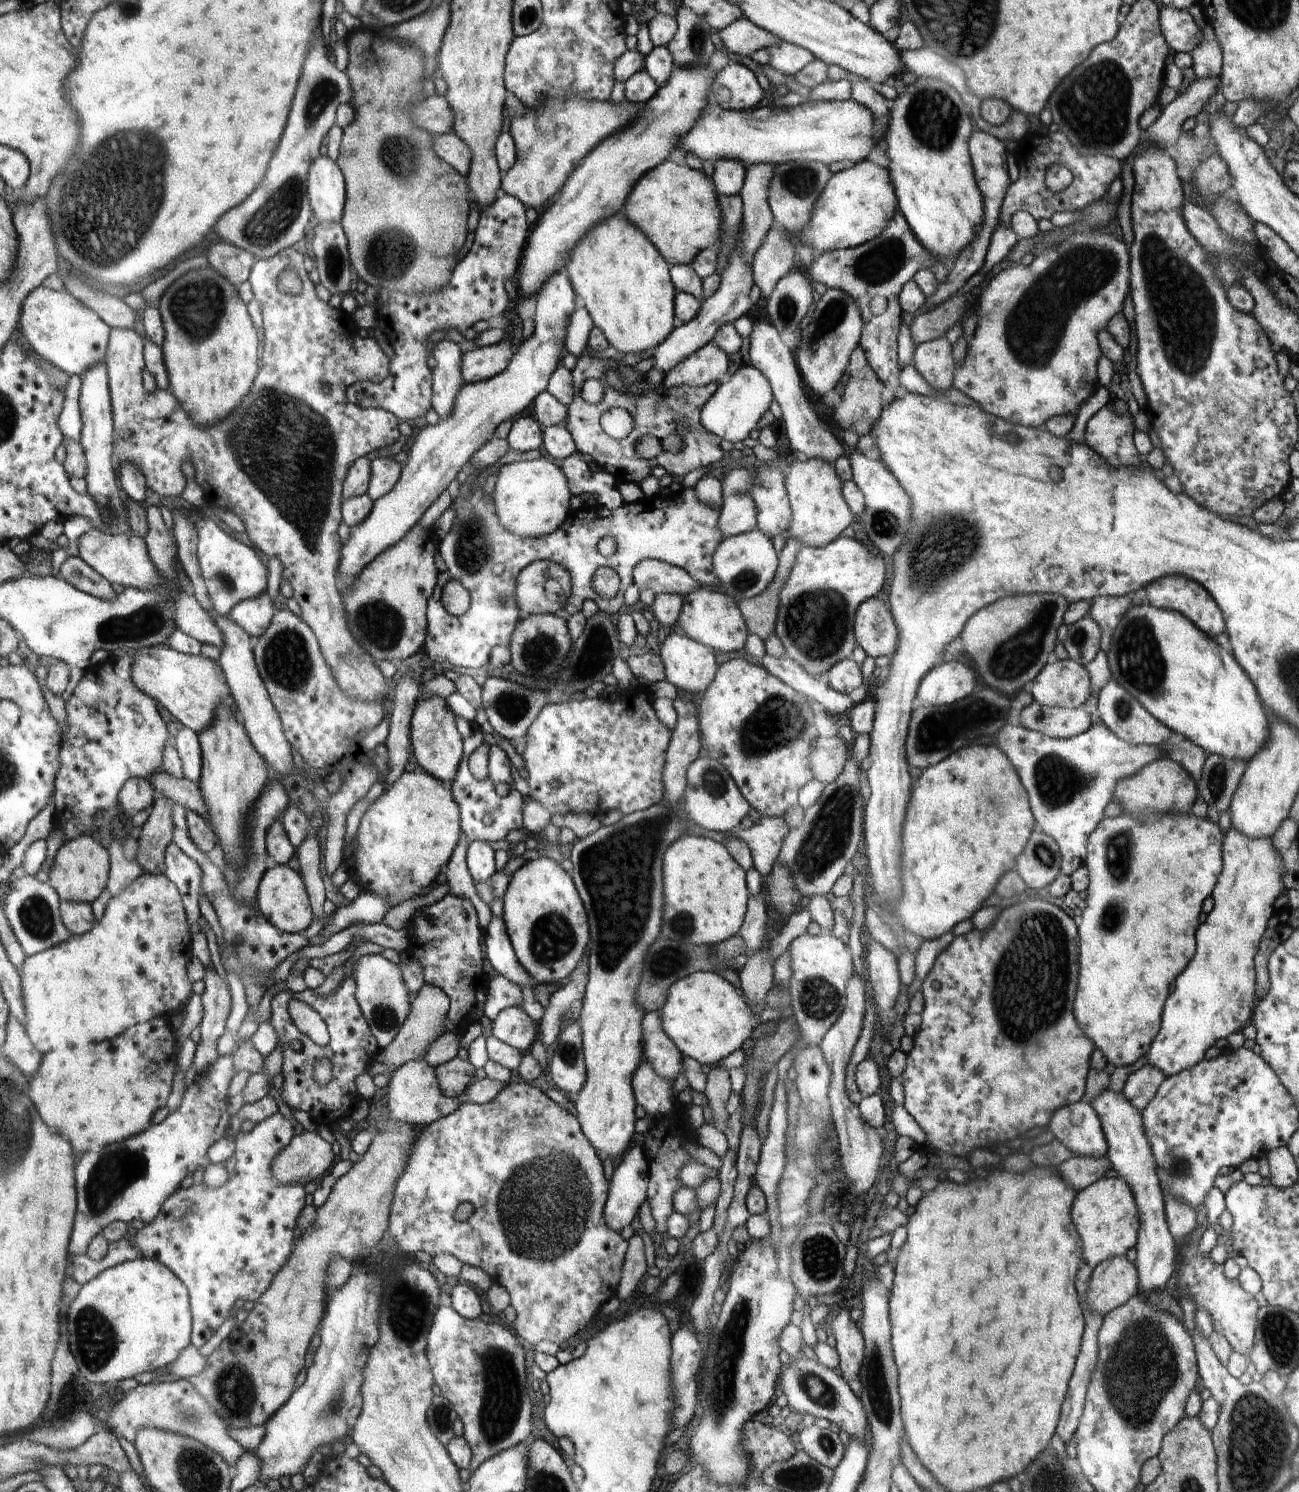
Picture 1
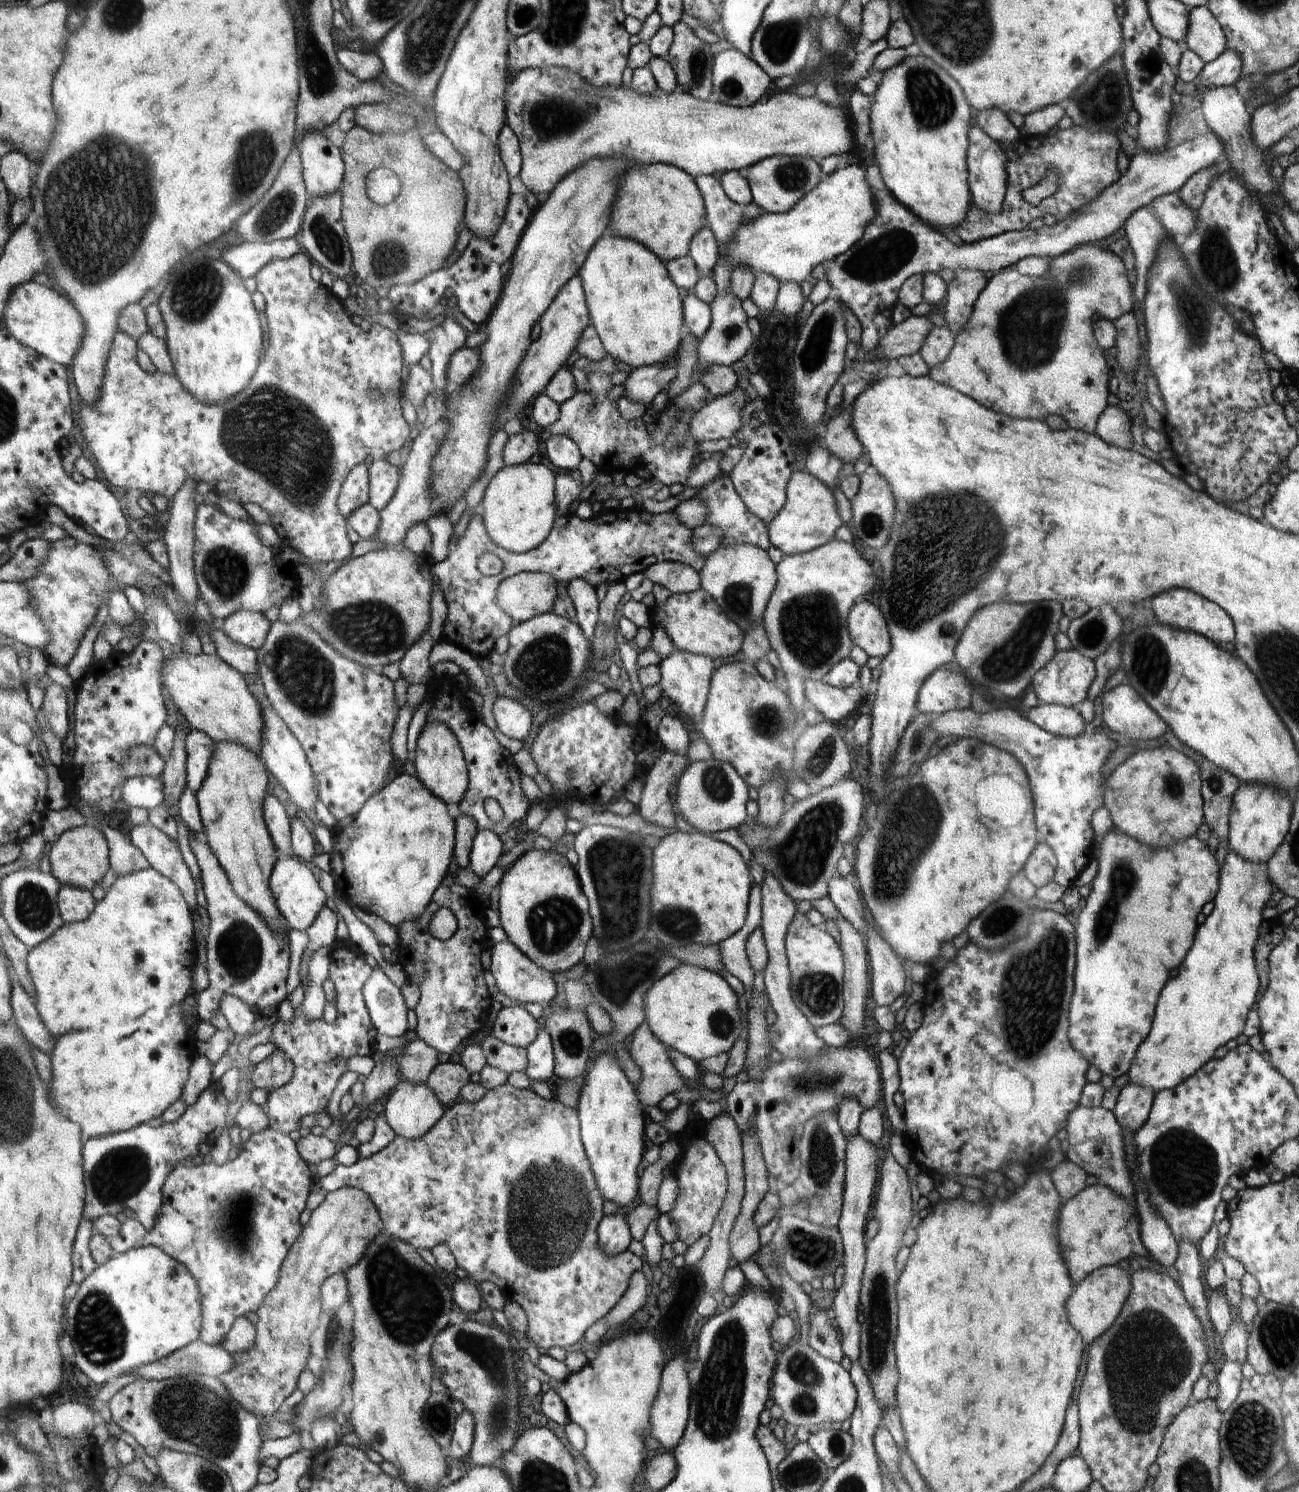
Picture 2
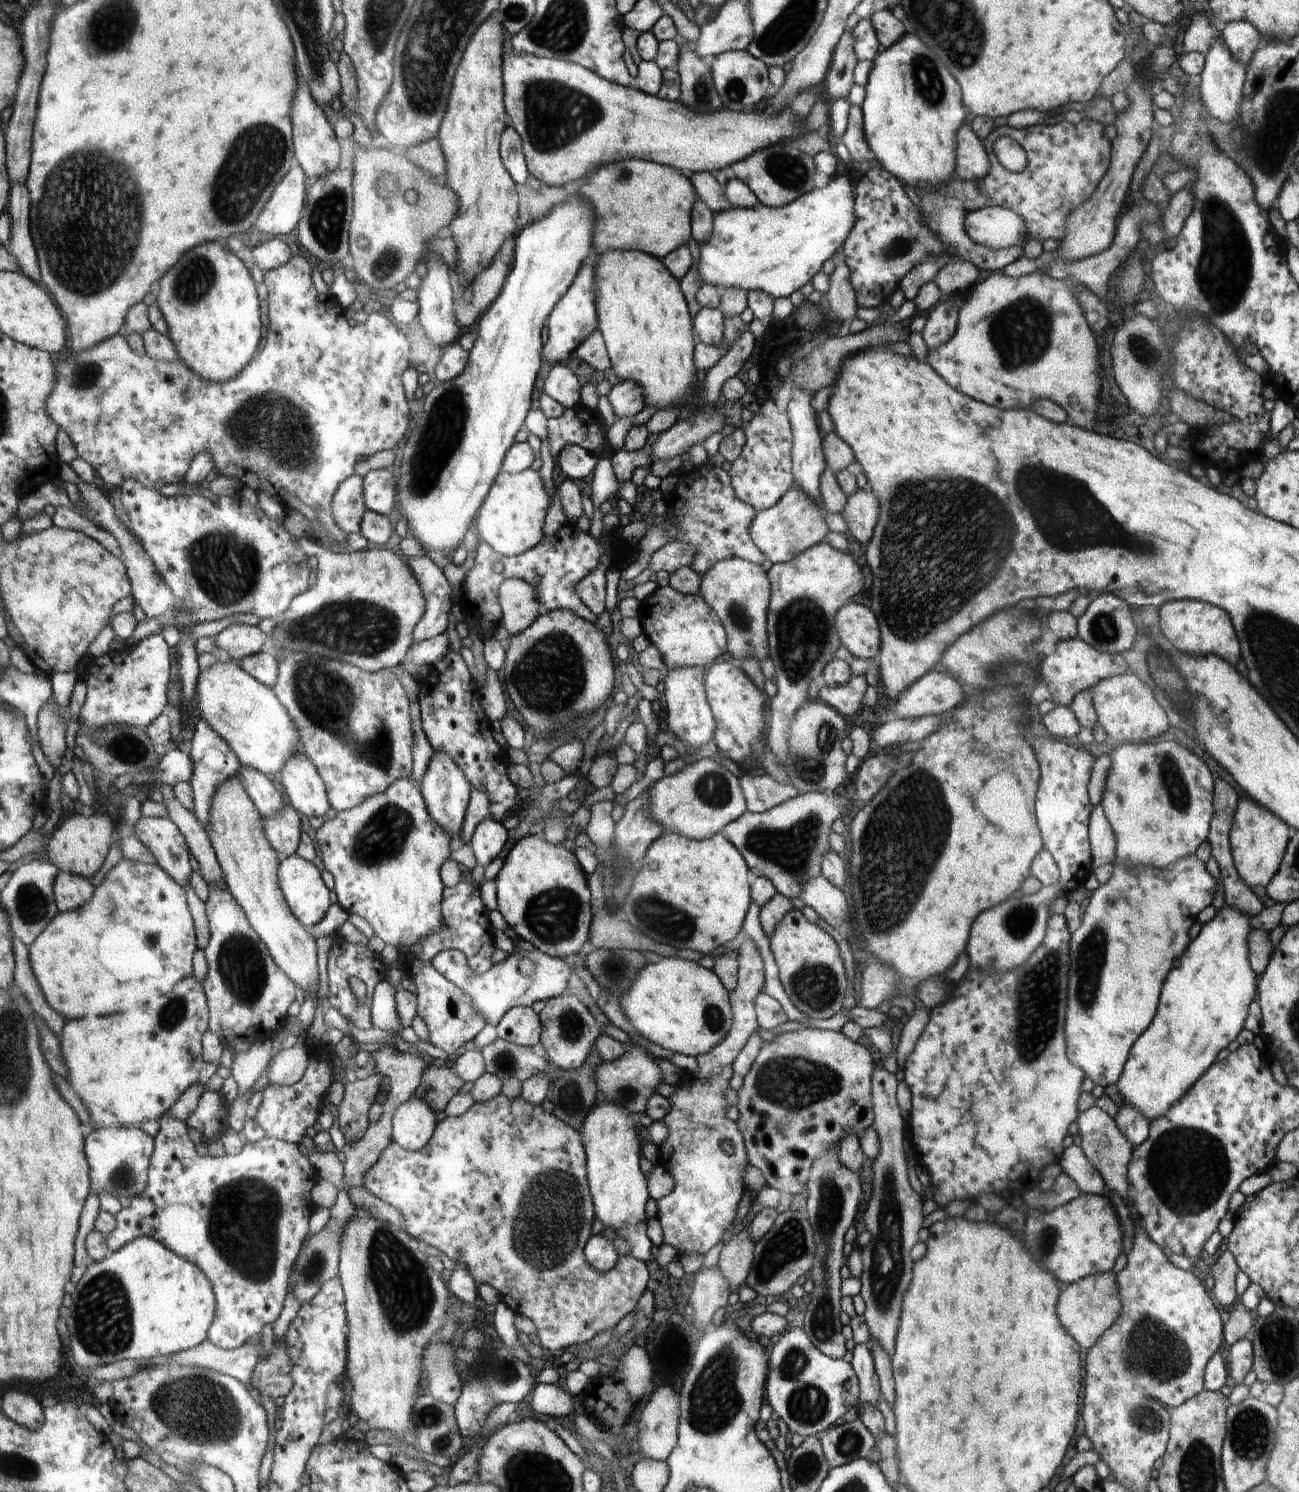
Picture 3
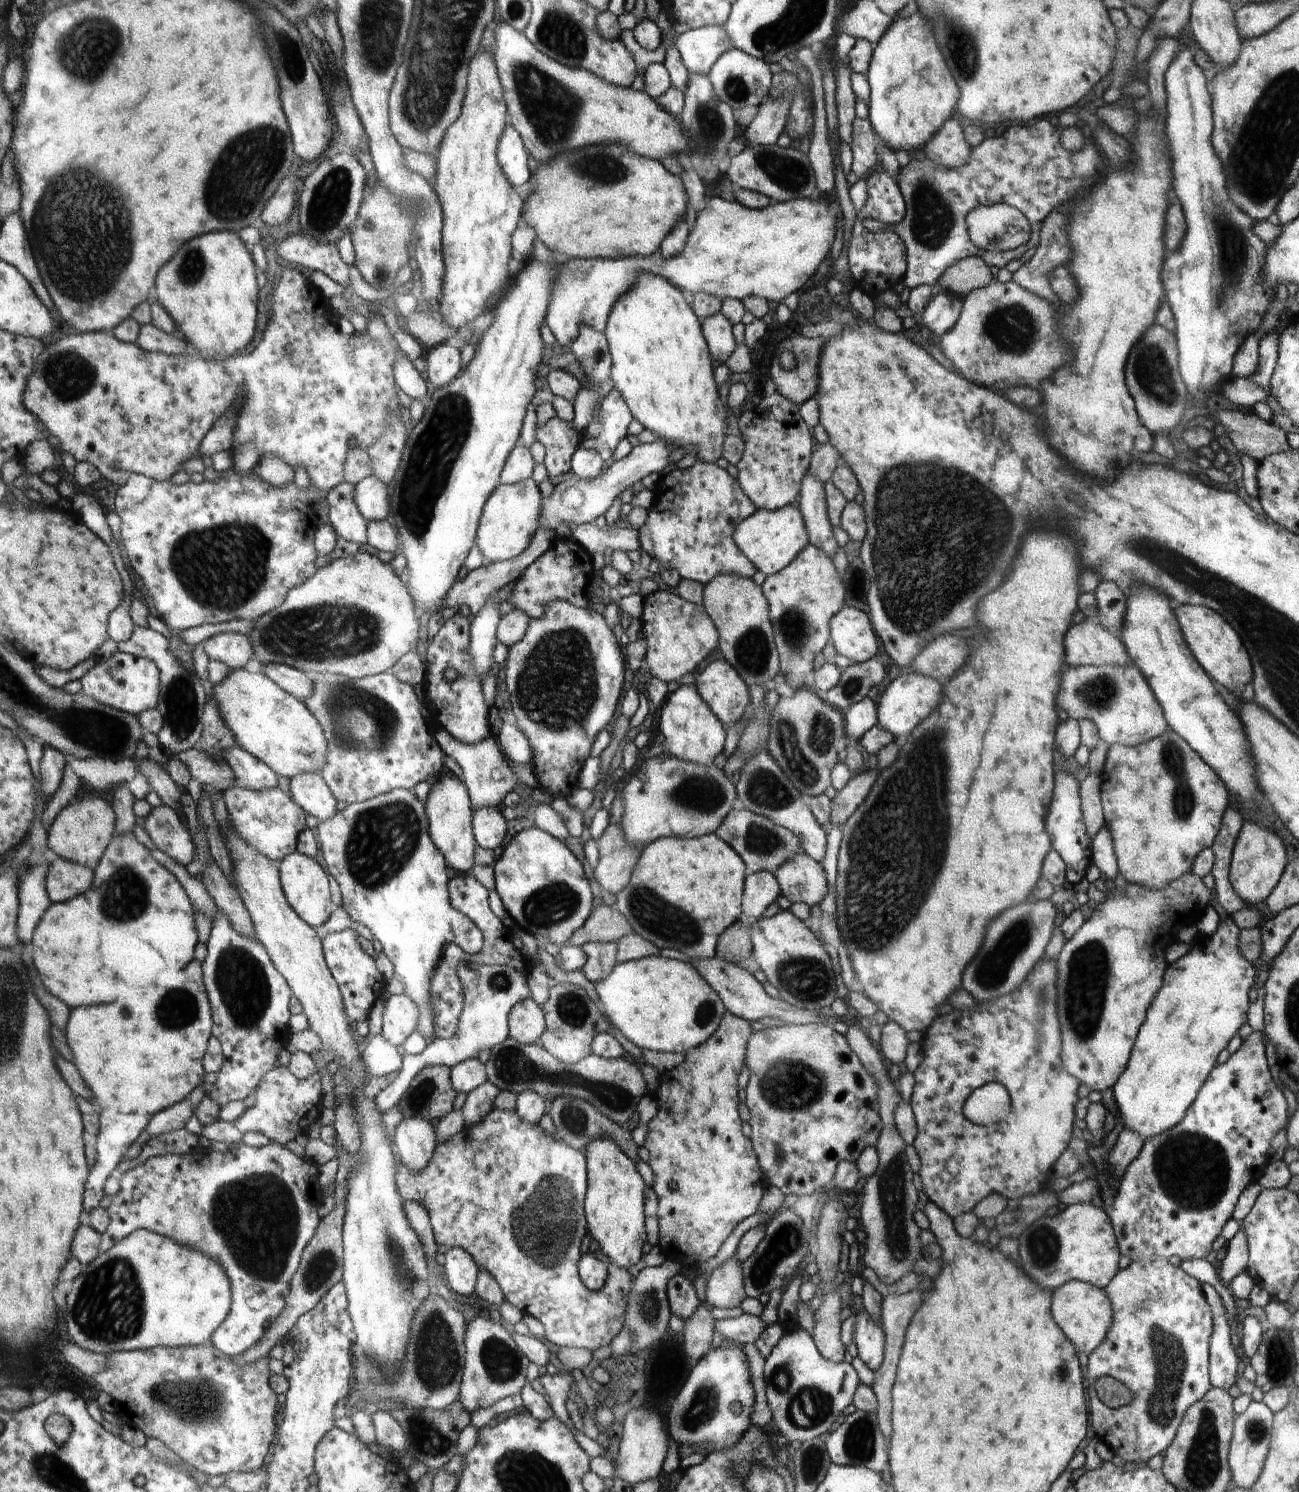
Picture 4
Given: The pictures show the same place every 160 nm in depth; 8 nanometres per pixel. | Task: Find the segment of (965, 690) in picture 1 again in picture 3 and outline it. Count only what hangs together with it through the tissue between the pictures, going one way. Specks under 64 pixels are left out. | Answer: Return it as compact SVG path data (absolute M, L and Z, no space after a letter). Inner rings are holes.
M929 671L923 679L906 688L898 700L892 704L891 717L924 718L940 716L966 700L962 686L958 680L948 676L948 673Z

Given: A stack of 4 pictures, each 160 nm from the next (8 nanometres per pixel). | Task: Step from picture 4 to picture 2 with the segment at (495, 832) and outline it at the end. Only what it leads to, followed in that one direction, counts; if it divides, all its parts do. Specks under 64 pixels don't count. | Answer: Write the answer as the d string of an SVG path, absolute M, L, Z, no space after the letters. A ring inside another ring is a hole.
M488 829L479 830L473 838L469 867L476 876L484 879L496 866L500 854L502 854L502 842L498 840L498 835Z

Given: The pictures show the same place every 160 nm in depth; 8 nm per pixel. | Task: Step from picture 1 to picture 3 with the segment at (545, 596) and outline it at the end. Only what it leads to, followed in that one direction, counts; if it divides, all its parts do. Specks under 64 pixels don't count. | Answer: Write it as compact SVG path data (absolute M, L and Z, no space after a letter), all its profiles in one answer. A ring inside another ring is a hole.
M507 579L499 590L504 628L511 636L526 631L542 614L549 612L538 594L524 580Z

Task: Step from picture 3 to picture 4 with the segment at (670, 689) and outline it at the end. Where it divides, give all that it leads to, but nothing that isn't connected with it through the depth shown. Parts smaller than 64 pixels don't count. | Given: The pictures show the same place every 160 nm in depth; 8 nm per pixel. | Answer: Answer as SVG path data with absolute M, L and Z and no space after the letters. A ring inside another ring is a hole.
M682 685L676 691L669 693L660 714L660 730L665 738L664 742L653 743L641 756L643 760L649 760L661 753L668 753L685 761L709 765L724 748L725 729L724 724L700 696L698 689L692 685Z

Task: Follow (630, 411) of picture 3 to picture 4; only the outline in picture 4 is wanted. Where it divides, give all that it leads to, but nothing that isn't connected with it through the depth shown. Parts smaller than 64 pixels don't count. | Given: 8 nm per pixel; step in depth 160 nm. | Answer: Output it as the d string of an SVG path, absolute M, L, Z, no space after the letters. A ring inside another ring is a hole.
M612 391L601 400L599 412L603 419L599 422L602 430L588 445L598 451L604 460L613 457L616 445L627 435L627 428L633 416L622 398L620 391Z

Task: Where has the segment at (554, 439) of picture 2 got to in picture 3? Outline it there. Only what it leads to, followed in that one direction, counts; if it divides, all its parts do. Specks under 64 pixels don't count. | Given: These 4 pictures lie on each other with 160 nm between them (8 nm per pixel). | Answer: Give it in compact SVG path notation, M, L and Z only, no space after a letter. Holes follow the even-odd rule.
M572 445L564 448L558 456L558 465L570 480L585 485L592 479L599 459L593 449Z

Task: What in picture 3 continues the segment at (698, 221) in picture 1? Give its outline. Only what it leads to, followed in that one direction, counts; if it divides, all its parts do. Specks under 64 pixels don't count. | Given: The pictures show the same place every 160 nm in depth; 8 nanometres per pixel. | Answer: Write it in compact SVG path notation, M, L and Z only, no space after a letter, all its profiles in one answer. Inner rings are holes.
M636 159L620 160L618 164L608 164L598 168L596 174L588 178L588 182L580 184L578 194L584 196L588 202L592 198L592 206L596 212L596 248L616 248L622 252L642 252L648 256L663 260L672 250L678 246L688 245L690 240L690 210L694 210L696 203L695 186L691 184L690 178L684 176L680 170L674 170L670 166Z

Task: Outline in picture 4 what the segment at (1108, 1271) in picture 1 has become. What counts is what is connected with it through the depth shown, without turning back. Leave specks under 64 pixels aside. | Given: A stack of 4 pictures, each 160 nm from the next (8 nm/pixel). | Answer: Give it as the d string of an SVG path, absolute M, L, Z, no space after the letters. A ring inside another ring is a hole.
M1071 1280L1050 1292L1051 1315L1076 1350L1089 1355L1105 1339L1113 1323L1113 1308L1104 1289Z

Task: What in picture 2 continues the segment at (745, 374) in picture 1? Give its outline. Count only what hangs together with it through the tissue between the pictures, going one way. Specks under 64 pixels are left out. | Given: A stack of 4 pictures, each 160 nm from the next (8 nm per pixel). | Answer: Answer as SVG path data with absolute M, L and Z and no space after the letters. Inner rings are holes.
M739 386L724 396L712 398L689 421L691 435L697 442L725 438L733 443L734 434L742 428L744 408L751 401L748 392Z

